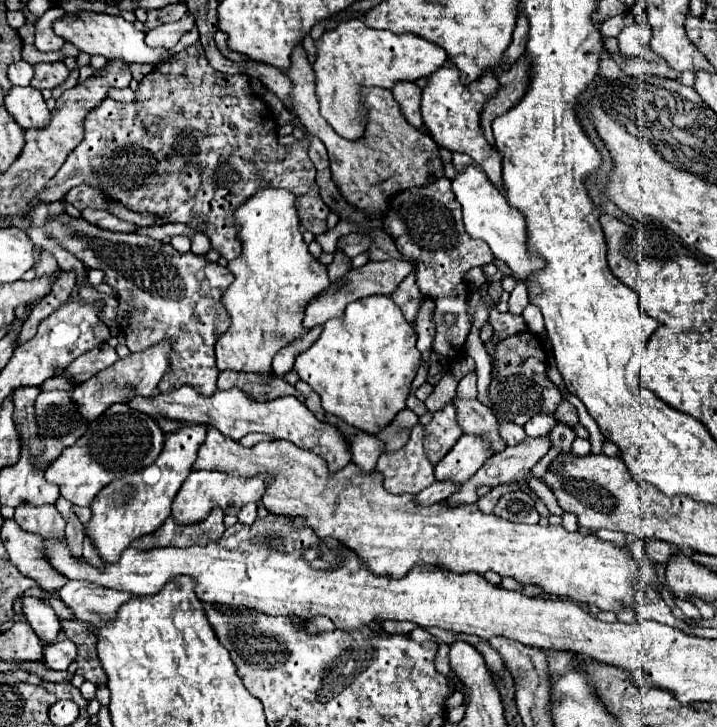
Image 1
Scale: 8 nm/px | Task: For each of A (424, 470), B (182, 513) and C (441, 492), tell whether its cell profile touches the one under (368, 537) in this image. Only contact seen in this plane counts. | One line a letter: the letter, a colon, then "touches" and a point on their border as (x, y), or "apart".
A: touches (389, 490)
B: touches (240, 476)
C: touches (424, 504)

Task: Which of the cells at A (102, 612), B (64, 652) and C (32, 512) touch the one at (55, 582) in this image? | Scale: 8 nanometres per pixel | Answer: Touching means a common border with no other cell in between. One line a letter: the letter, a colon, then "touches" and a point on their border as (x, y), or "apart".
A: touches (61, 587)
B: apart
C: touches (26, 530)

